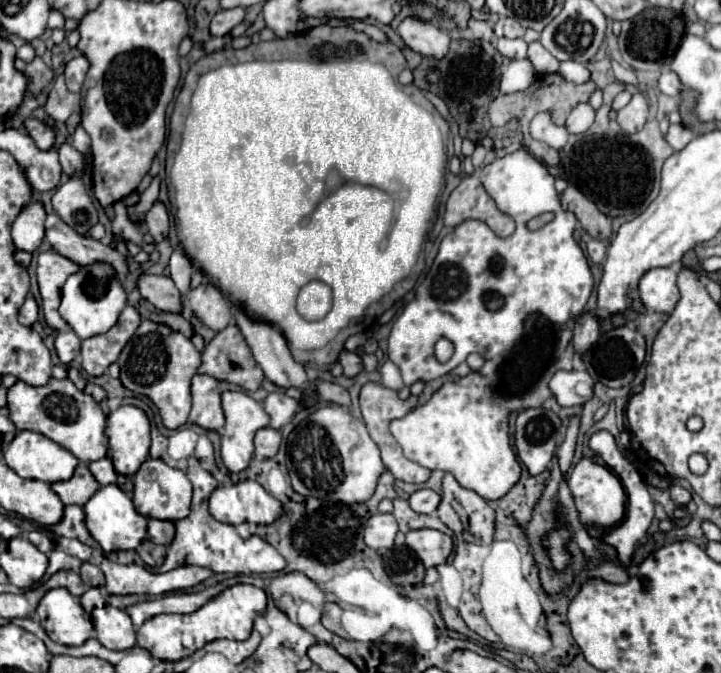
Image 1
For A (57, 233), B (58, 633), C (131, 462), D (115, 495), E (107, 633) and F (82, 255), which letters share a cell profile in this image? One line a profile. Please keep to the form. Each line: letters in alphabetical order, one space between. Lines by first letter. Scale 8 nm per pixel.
A F
B
C
D
E

